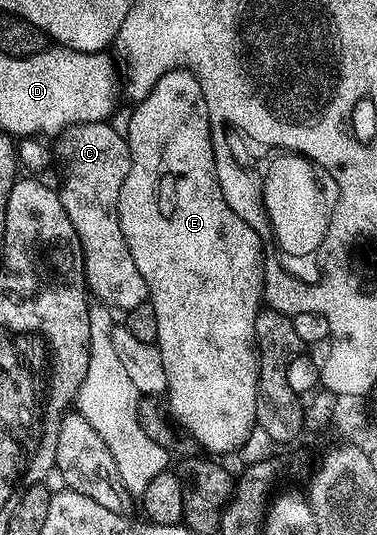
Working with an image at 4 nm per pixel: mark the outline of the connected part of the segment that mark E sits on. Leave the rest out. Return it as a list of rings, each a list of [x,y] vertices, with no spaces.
[[[180,70],[167,73],[161,77],[141,100],[129,119],[129,156],[131,157],[131,169],[127,169],[127,177],[123,181],[123,189],[119,189],[119,201],[117,202],[117,216],[119,225],[123,229],[123,237],[127,241],[127,249],[131,253],[131,261],[139,268],[139,273],[149,290],[147,302],[155,309],[155,318],[159,320],[159,337],[157,348],[163,357],[163,369],[167,369],[167,407],[172,418],[178,424],[186,427],[194,444],[198,448],[206,447],[206,452],[217,457],[225,457],[228,451],[236,452],[247,441],[247,437],[257,426],[257,338],[255,337],[255,321],[257,314],[263,309],[263,292],[265,289],[265,252],[259,233],[227,205],[223,197],[223,189],[217,180],[215,169],[215,153],[213,152],[213,138],[209,128],[209,114],[207,113],[207,101],[203,101],[203,89],[199,81],[190,71]]]

